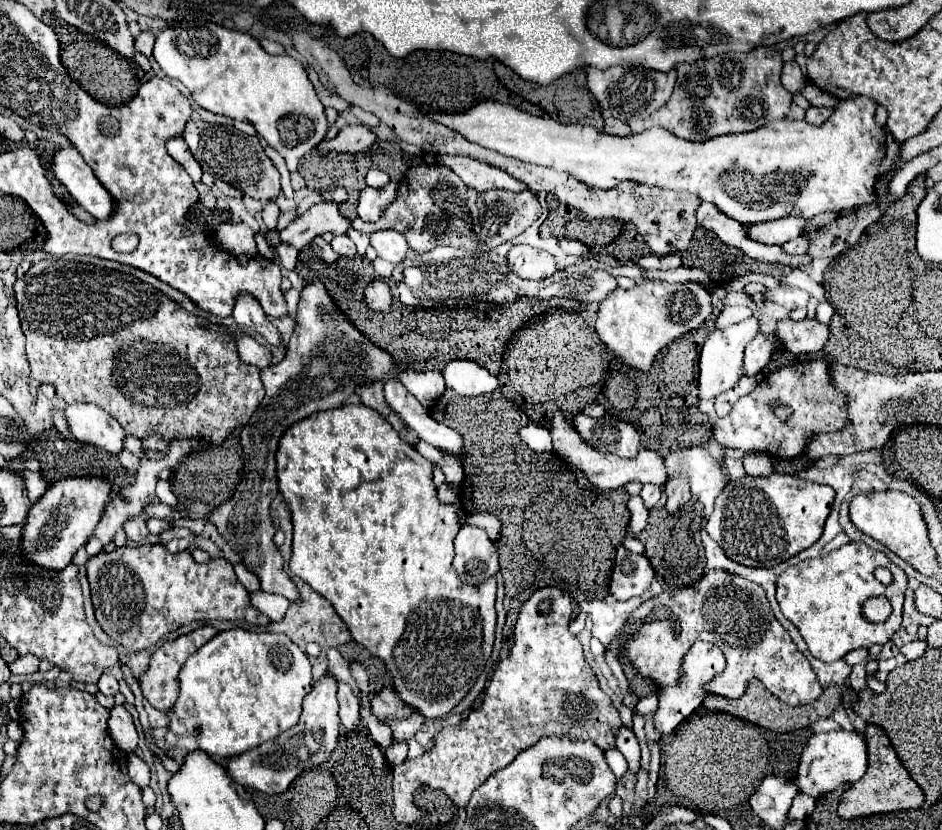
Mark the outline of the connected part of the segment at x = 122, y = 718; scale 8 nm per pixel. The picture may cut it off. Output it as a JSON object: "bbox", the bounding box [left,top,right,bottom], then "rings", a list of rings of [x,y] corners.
{"bbox":[108,706,138,752],"rings":[[[114,706],[108,718],[108,732],[118,748],[134,752],[138,746],[138,732],[132,722],[132,714],[124,706]]]}

